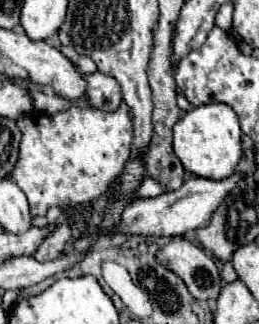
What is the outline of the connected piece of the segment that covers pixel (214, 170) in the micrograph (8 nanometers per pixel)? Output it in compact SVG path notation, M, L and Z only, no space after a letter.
M225 103L199 105L187 111L173 127L173 149L183 167L205 179L225 179L241 159L241 129L235 111Z

